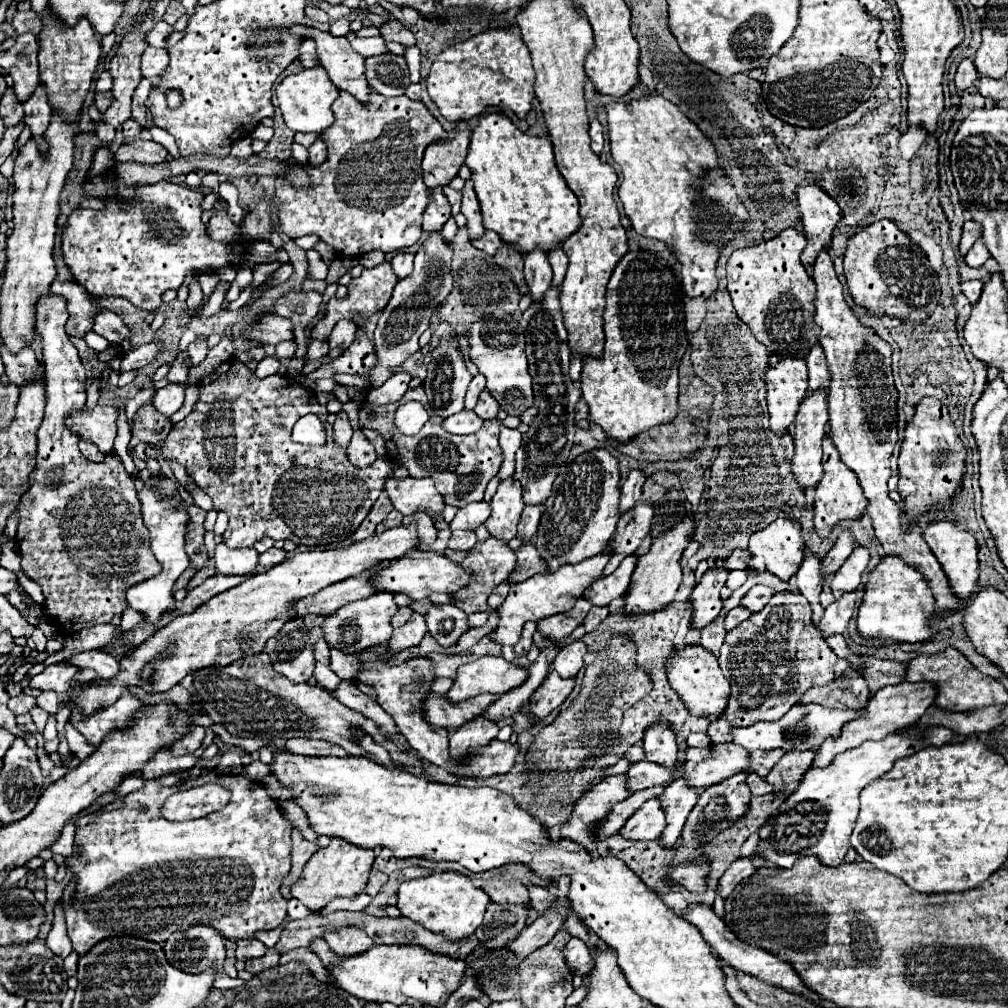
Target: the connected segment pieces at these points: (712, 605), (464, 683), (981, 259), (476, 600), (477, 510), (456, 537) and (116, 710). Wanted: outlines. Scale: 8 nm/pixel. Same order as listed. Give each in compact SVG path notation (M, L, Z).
M721 561L715 563L711 569L705 571L705 575L701 577L701 581L695 585L691 599L693 599L693 617L691 623L693 627L701 629L707 623L711 623L721 607L723 607L723 599L719 595L721 587L725 587L729 571L721 567Z
M483 655L477 661L465 663L457 669L453 687L445 697L453 703L477 697L481 693L501 695L513 687L519 687L527 677L527 671L519 665L505 661L503 657Z
M977 241L977 243L969 249L969 253L965 255L965 263L967 263L969 267L981 267L981 265L987 261L987 257L989 257L989 251L983 247L981 241Z
M487 537L485 541L479 541L479 543L471 549L469 557L461 561L463 567L467 567L467 569L473 571L473 578L466 587L452 594L454 604L457 605L457 607L461 607L467 615L471 615L471 613L475 613L475 611L485 611L485 609L487 609L487 599L489 595L499 587L501 583L505 583L505 581L509 579L509 573L515 569L515 563L517 563L517 555L515 555L515 551L509 547L509 543L501 543L501 539L493 539L493 537Z
M477 501L477 503L469 503L465 507L461 507L455 515L455 519L449 523L451 529L475 529L481 523L485 523L485 519L489 517L491 509L487 501Z
M453 531L451 539L449 539L449 549L469 551L469 549L471 549L475 543L477 543L475 531Z
M125 691L113 705L101 707L91 715L85 715L81 707L73 703L73 713L69 721L88 742L98 747L107 733L115 729L127 729L133 723L135 713L141 711L141 707L143 701Z

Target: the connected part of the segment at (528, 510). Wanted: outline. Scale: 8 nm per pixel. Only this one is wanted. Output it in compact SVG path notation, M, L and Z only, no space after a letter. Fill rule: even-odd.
M525 505L523 509L523 515L521 515L521 521L519 521L519 535L523 535L525 541L529 541L537 527L539 527L539 519L541 519L541 511L543 511L543 505Z

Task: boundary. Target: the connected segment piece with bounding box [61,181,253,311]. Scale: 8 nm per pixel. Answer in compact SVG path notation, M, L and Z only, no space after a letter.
M159 181L155 185L133 185L133 187L125 187L125 183L121 183L121 187L117 187L117 195L109 197L109 199L103 199L105 201L105 209L76 209L67 217L67 223L61 231L61 249L63 249L63 257L65 257L65 263L67 267L71 269L71 273L75 275L77 283L81 287L85 287L85 291L89 291L91 295L95 297L109 297L109 295L115 295L115 297L123 297L123 299L129 299L135 307L141 307L145 311L153 311L161 305L161 295L163 291L167 289L179 289L181 283L183 283L183 277L189 275L189 273L217 273L219 269L223 267L239 267L239 261L245 257L245 251L249 253L249 245L253 243L251 239L247 237L237 237L229 243L221 243L221 241L213 241L207 231L205 231L205 223L201 221L201 201L205 199L205 193L197 191L197 189L187 189L179 183L169 183L169 181Z

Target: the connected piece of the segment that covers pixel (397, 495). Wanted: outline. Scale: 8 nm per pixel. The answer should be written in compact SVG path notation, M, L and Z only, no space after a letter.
M407 477L403 481L389 479L385 483L385 489L387 489L387 495L389 495L393 507L397 511L401 511L403 515L411 515L417 509L425 509L429 515L443 517L445 501L439 495L439 491L435 489L433 479L429 479L429 477L425 477L425 479Z

